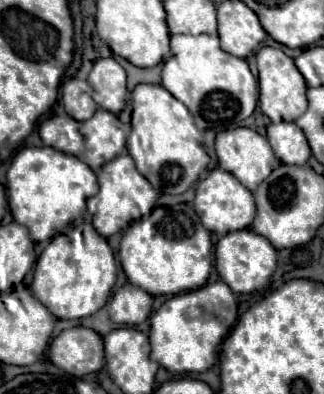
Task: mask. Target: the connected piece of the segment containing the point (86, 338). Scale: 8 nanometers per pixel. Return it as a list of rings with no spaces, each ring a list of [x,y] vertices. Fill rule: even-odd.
[[[83,326],[63,330],[51,342],[49,360],[67,374],[83,378],[83,374],[99,372],[103,368],[103,340],[97,332]]]

